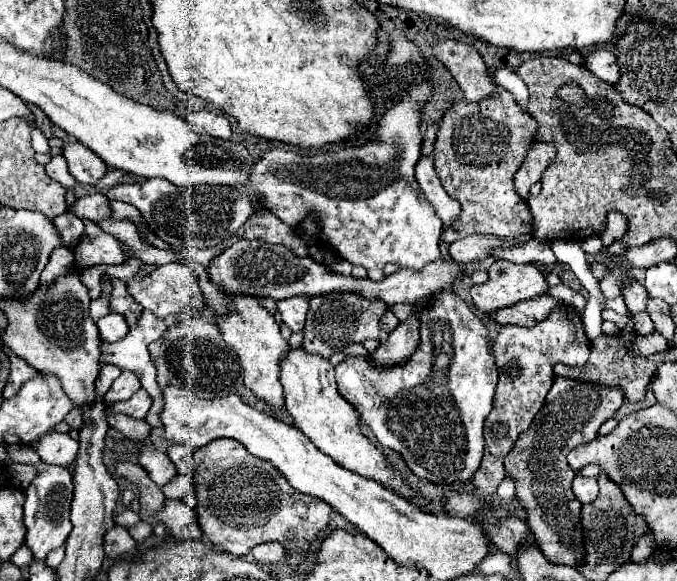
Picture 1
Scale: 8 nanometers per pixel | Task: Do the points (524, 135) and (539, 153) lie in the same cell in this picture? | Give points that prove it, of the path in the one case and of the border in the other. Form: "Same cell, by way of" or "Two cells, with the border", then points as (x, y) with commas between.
Two cells, with the border (527, 202), (517, 195), (514, 186), (514, 176), (521, 168), (521, 165), (523, 165), (523, 161), (525, 161), (525, 157), (535, 139)

